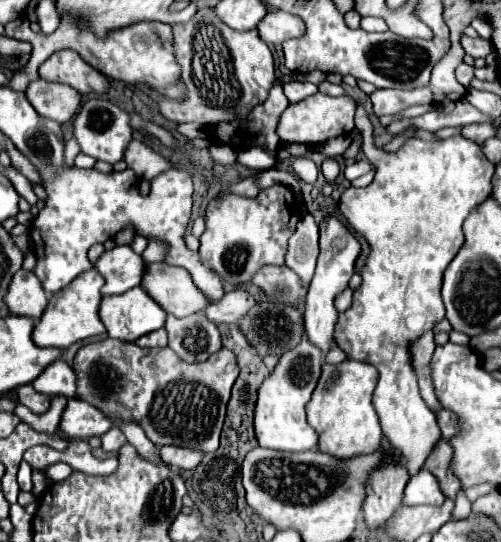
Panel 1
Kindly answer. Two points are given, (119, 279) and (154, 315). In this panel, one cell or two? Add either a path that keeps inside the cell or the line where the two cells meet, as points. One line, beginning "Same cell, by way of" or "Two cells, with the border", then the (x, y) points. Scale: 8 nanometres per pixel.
Two cells, with the border (104, 296), (123, 294), (123, 292), (127, 292), (127, 290), (131, 290), (131, 288), (141, 285)

